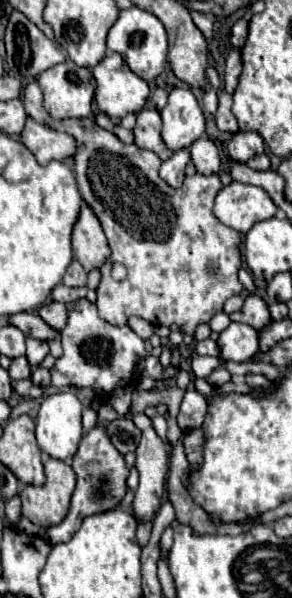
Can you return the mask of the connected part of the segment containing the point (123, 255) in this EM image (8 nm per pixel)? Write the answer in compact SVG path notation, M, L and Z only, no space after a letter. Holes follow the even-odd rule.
M36 82L28 84L24 88L24 108L28 116L32 116L36 122L66 132L76 140L76 154L74 154L74 172L78 180L78 188L82 192L84 202L94 210L98 216L104 234L108 236L112 256L110 262L106 262L102 272L102 282L96 288L96 306L100 318L104 318L108 324L124 326L130 316L138 316L148 320L154 326L178 326L186 334L194 334L196 326L200 322L210 322L214 314L218 314L224 306L224 302L230 296L242 294L242 284L238 280L238 270L242 266L240 258L240 234L228 226L224 226L212 212L214 198L222 190L222 182L216 174L202 176L194 174L184 180L184 184L176 190L170 188L160 176L160 164L162 160L150 152L142 150L136 144L124 144L120 142L112 132L102 130L96 126L92 118L80 118L80 120L54 120L42 106L42 90ZM124 264L128 270L128 276L124 280L112 278L112 266ZM210 264L216 266L214 272L210 272Z

